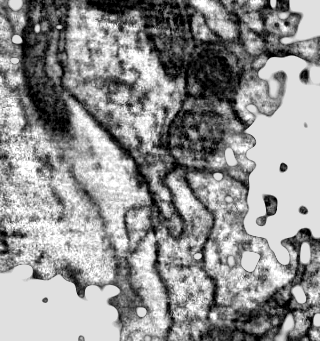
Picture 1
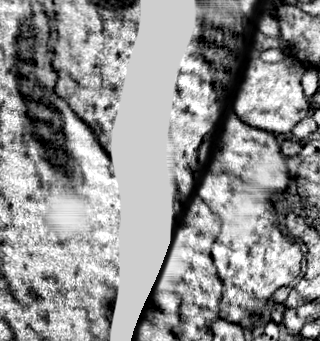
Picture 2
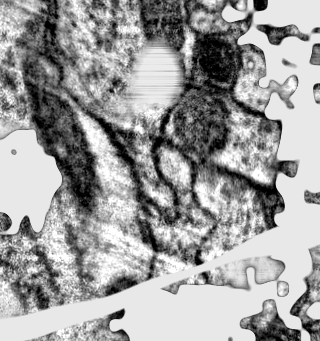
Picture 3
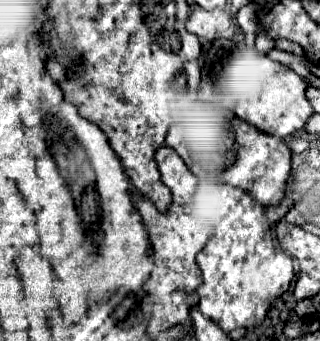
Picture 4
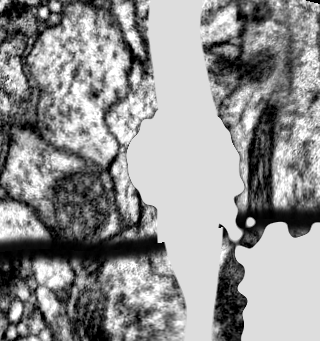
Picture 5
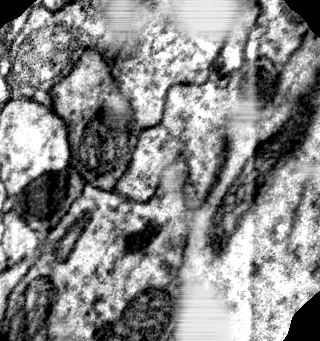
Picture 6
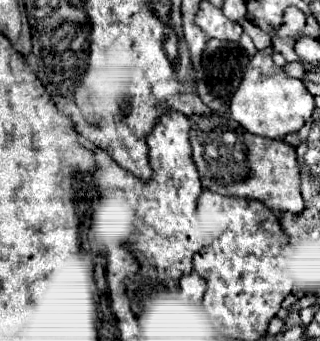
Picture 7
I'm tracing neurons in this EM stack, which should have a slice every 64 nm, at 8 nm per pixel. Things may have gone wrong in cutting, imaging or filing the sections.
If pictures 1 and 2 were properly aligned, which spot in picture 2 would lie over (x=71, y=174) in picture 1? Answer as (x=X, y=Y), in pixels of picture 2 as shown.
(x=58, y=176)

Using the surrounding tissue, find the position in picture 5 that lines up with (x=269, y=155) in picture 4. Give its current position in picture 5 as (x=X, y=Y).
(x=24, y=184)

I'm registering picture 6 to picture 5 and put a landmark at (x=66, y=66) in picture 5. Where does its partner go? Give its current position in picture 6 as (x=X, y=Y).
(x=165, y=34)

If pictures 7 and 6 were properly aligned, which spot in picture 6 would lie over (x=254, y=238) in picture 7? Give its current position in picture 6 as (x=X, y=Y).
(x=141, y=56)

